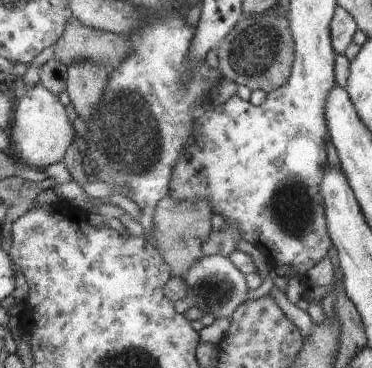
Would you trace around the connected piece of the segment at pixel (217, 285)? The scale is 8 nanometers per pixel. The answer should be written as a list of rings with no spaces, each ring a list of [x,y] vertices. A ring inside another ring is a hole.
[[[222,254],[203,256],[183,276],[188,286],[186,302],[202,310],[204,314],[212,314],[215,319],[230,318],[238,306],[246,300],[249,289],[246,287],[244,276],[245,274],[242,274],[227,256],[222,256]]]

